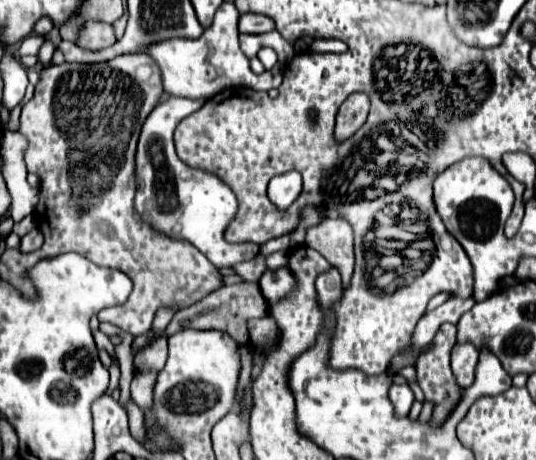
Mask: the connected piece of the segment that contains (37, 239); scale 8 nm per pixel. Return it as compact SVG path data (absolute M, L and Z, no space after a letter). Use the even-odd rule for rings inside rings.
M35 228L35 230L31 230L29 234L25 234L25 236L21 238L19 250L21 250L23 254L27 254L27 252L35 252L35 250L41 248L41 244L43 244L43 236L41 236L41 232Z

